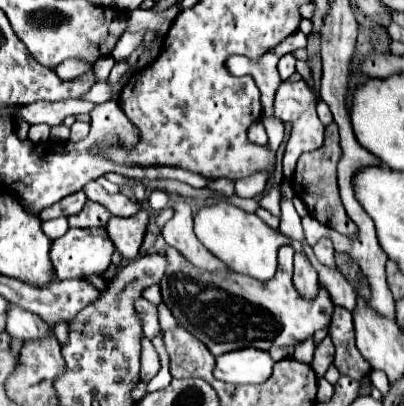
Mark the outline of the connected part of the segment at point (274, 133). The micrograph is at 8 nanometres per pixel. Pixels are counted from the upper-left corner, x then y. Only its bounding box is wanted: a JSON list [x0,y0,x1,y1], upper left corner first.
[263,119,283,153]

